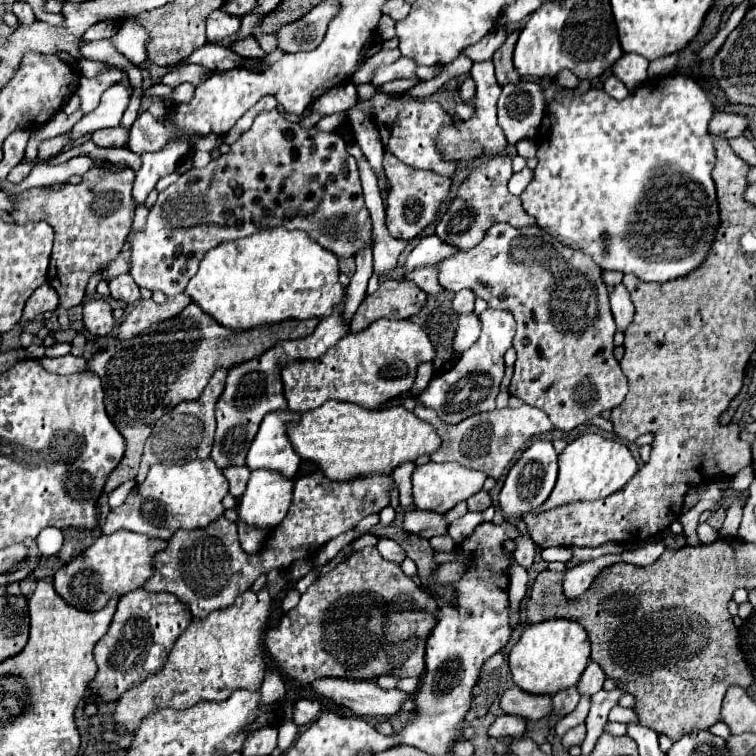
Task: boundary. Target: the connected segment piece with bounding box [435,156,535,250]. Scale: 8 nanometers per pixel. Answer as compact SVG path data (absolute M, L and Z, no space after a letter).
M509 156L483 158L481 164L469 172L469 178L457 190L457 194L451 200L443 218L437 220L437 232L435 234L439 238L443 238L447 244L451 244L459 250L467 250L471 246L477 246L483 240L485 232L489 230L489 226L493 222L509 222L515 228L533 226L535 218L531 218L523 210L521 200L507 190L507 182L511 176L513 176L513 170L511 170L511 158Z

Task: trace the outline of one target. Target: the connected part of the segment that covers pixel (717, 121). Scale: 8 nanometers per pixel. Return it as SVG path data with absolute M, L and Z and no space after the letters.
M715 112L713 120L709 122L711 136L723 136L727 140L741 136L747 130L745 116L739 114L727 114L727 112Z

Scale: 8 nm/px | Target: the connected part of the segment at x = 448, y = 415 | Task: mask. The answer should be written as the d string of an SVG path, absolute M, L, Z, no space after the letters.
M489 308L485 314L481 314L481 336L479 340L461 354L459 362L445 374L435 376L427 390L417 398L421 406L433 408L437 416L445 424L459 424L461 420L495 410L495 396L499 392L499 384L503 378L503 354L507 348L511 348L511 340L515 336L515 318L507 310L493 310Z

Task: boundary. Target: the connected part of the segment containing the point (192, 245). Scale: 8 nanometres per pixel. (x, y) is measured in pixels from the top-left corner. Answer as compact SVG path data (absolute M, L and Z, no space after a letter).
M271 110L259 114L253 126L231 144L227 154L211 160L205 168L189 170L175 184L159 192L159 200L147 216L145 230L131 238L131 276L143 288L175 296L185 290L187 282L199 270L199 262L211 248L279 226L307 232L313 242L339 258L351 258L367 244L373 248L373 226L363 202L357 162L347 152L343 136L303 128L301 124L285 120L277 110Z

